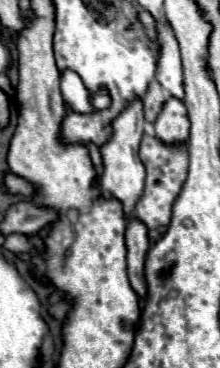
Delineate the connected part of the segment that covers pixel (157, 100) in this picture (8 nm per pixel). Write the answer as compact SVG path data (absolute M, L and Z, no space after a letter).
M154 79L154 81L148 85L148 91L146 91L144 99L142 99L142 103L144 103L144 119L146 119L146 121L154 121L154 119L158 117L158 113L160 113L160 109L162 109L162 105L164 105L166 99L168 99L166 91L164 91L164 89L160 87L160 83Z

